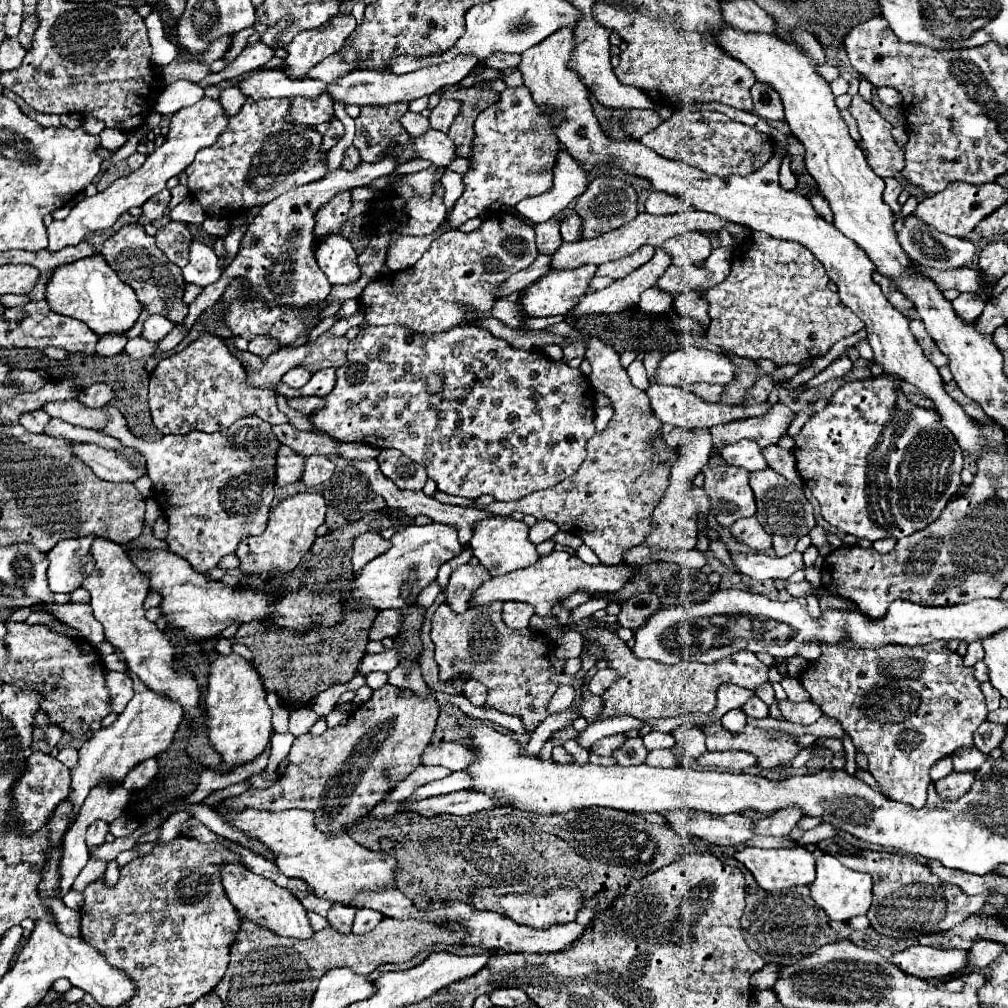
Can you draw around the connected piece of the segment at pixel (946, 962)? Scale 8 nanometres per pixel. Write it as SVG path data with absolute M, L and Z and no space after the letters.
M911 946L889 958L899 970L921 980L951 976L967 966L965 950L939 950L931 946Z

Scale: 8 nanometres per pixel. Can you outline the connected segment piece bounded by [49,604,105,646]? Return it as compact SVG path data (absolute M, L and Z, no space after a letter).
M53 604L53 606L49 606L49 610L61 622L81 630L83 636L91 640L91 644L97 646L99 642L105 640L103 626L91 614L91 606L89 604Z

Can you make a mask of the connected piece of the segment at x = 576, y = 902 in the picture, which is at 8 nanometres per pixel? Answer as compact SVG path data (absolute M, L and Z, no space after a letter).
M563 888L539 898L511 894L499 898L499 904L517 924L545 930L553 924L567 924L575 920L581 906L581 892Z

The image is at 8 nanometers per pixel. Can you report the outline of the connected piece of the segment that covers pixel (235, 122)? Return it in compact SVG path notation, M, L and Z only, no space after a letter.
M247 98L241 112L229 120L217 142L195 156L193 164L185 170L187 186L205 214L231 218L235 210L265 206L277 196L325 176L325 156L319 154L321 134L291 122L287 118L289 106L287 98Z

